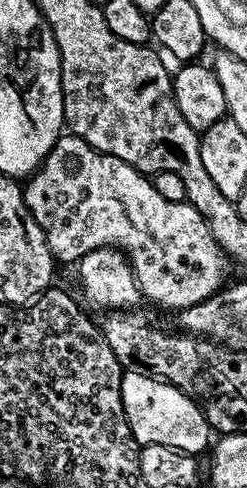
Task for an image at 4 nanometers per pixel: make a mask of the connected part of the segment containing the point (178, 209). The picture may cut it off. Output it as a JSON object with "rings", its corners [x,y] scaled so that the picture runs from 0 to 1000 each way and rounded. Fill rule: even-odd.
{"rings":[[[296,277],[239,279],[211,309],[194,309],[170,336],[121,357],[89,398],[130,449],[146,449],[178,473],[223,537],[308,539],[356,523],[356,514],[433,506],[486,510],[518,523],[579,611],[595,619],[628,617],[692,637],[777,629],[903,590],[899,566],[915,559],[923,529],[874,498],[826,441],[810,441],[810,432],[794,432],[794,424],[777,424],[757,410],[664,408],[664,400],[632,391],[619,369],[579,348],[389,309],[340,293],[340,285]]]}

